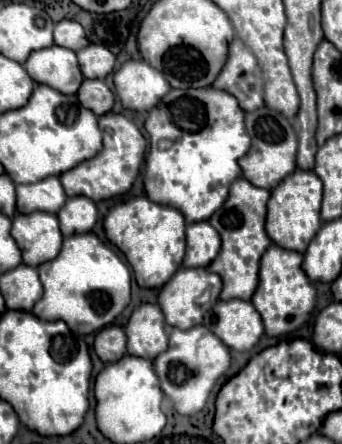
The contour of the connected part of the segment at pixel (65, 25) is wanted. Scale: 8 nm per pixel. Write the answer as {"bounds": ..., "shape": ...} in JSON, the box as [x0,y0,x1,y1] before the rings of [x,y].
{"bounds":[54,19,88,51],"shape":[[[62,19],[54,25],[54,43],[60,47],[68,47],[72,51],[78,51],[88,45],[88,39],[86,39],[86,33],[80,23],[70,21],[70,19]]]}

